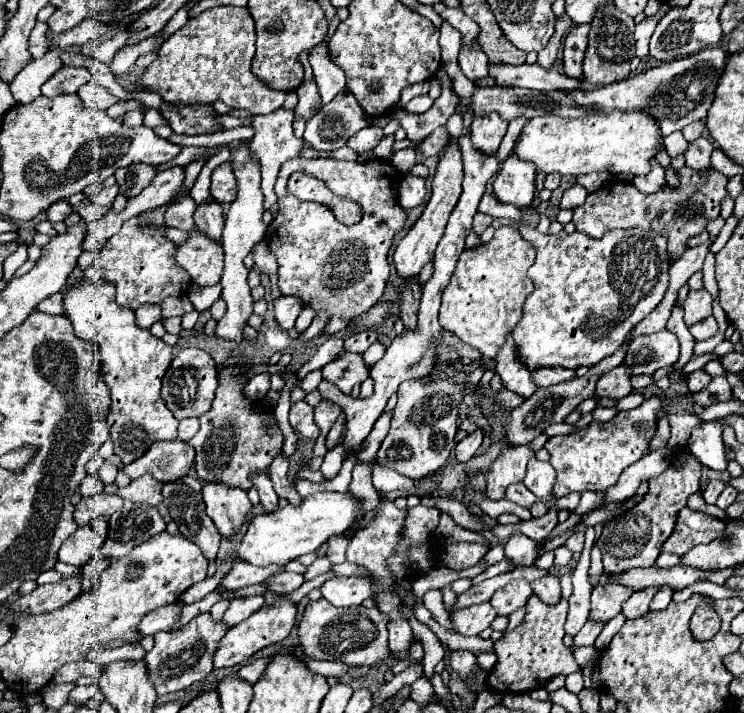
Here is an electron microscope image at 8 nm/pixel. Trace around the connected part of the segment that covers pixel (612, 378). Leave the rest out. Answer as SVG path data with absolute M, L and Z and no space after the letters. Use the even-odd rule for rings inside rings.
M621 364L617 368L613 368L611 372L607 372L605 376L601 376L601 380L597 382L597 390L595 394L597 396L605 396L605 398L613 398L613 400L619 400L619 398L625 398L633 392L633 386L631 386L631 368Z

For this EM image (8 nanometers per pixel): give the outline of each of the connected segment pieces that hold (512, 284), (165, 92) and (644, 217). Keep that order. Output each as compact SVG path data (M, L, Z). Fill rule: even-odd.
M499 228L495 230L493 238L495 240L491 244L479 244L459 256L457 268L451 276L449 286L445 288L443 304L439 310L443 328L473 348L481 350L481 354L487 358L493 358L497 354L505 342L505 336L521 320L525 296L529 296L533 290L533 282L529 280L527 270L535 260L535 248L525 242L515 228Z
M215 6L203 10L199 16L187 20L183 28L179 28L169 40L165 40L157 52L157 60L143 72L137 80L143 90L159 94L165 102L171 104L213 104L223 100L231 108L243 108L251 114L269 114L283 106L285 92L273 92L265 88L251 74L251 58L255 56L255 24L247 8L237 6Z
M687 166L681 168L677 176L681 182L679 188L665 186L661 192L655 194L641 194L629 182L605 184L597 192L591 192L583 206L573 210L573 224L577 226L577 232L585 232L591 238L601 238L605 232L615 228L653 228L657 232L663 232L669 240L669 260L679 258L687 250L685 242L691 236L703 232L711 218L719 216L721 200L727 196L727 176L713 170L705 180L701 180L701 176L693 176L693 172L689 172ZM709 194L715 194L715 202L713 198L709 198Z

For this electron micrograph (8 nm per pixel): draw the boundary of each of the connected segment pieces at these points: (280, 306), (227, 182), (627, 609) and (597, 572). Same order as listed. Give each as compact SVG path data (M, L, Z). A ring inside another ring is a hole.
M279 296L275 300L275 318L277 318L279 326L285 330L291 330L295 326L295 320L297 320L301 308L303 308L303 304L297 296Z
M223 162L211 174L211 196L219 204L231 204L237 198L237 180L233 174L233 164Z
M653 586L653 588L643 588L643 590L635 592L635 594L623 604L623 614L627 616L627 620L647 614L649 602L651 602L651 598L657 594L657 590L659 590L659 588Z
M594 545L590 554L589 582L596 586L599 576L603 573L602 553L600 549Z

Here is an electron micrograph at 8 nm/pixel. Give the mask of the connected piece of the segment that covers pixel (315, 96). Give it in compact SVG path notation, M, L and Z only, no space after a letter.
M303 80L303 84L295 90L299 96L299 104L295 108L295 118L303 118L309 120L321 106L321 96L317 92L317 84L315 80Z

